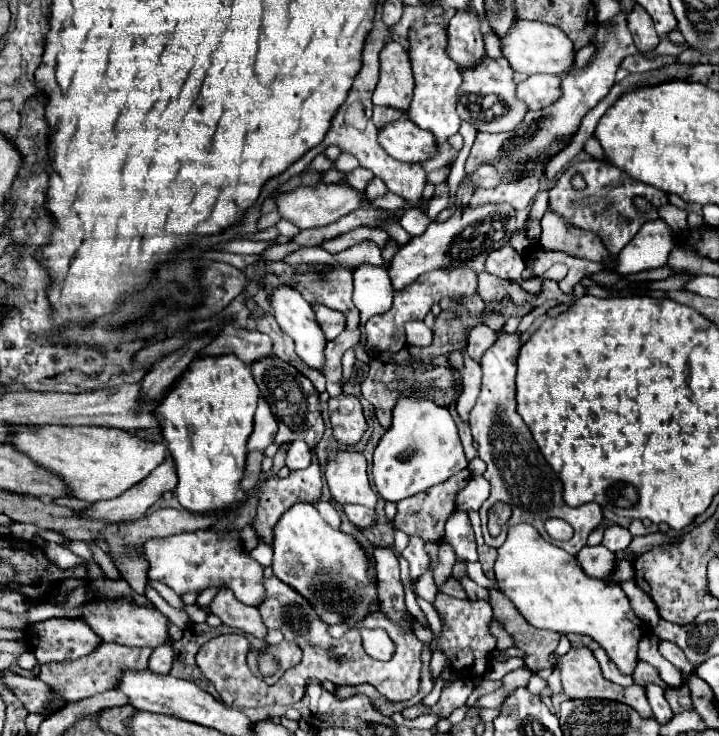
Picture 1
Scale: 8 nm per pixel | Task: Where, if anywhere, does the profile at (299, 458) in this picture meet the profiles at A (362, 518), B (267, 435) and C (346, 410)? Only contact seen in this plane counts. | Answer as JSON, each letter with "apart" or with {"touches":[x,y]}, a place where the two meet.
{"A":"apart","B":"apart","C":"apart"}

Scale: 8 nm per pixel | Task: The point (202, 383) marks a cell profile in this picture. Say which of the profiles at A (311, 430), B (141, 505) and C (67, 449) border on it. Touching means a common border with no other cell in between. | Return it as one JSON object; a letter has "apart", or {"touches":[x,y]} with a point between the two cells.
{"A":{"touches":[254,380]},"B":{"touches":[174,469]},"C":{"touches":[165,444]}}

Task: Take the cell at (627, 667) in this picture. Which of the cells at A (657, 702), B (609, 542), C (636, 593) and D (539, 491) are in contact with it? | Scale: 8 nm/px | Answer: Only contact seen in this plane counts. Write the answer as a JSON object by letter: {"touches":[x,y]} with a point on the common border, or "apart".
{"A":"apart","B":"apart","C":{"touches":[632,608]},"D":{"touches":[515,525]}}

